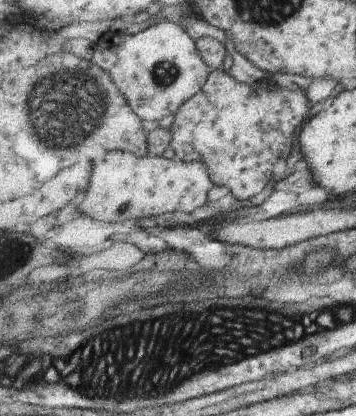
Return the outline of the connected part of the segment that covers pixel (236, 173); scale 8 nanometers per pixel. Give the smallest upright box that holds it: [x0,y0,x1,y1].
[170,70,311,201]

